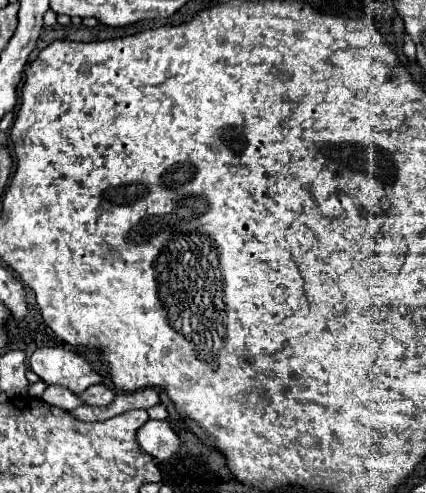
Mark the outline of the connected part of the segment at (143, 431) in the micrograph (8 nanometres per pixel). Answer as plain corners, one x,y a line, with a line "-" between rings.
148,420
138,432
138,444
144,452
152,454
156,460
168,460
180,448
180,436
170,428
166,420

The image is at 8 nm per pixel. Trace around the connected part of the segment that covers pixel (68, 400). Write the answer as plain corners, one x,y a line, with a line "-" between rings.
46,384
46,390
42,394
42,400
48,400
48,404
60,406
64,410
72,410
72,408
78,408
80,406
78,394
76,392
70,392
64,386
58,386
58,384

